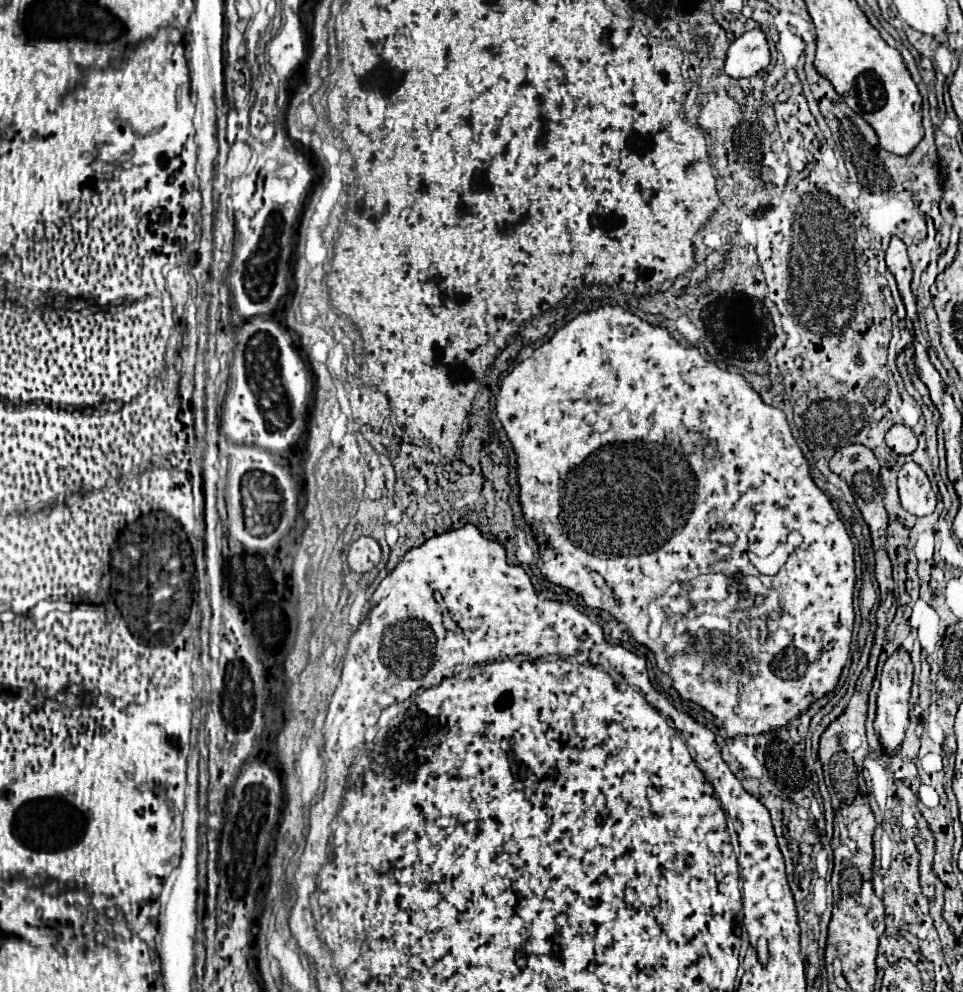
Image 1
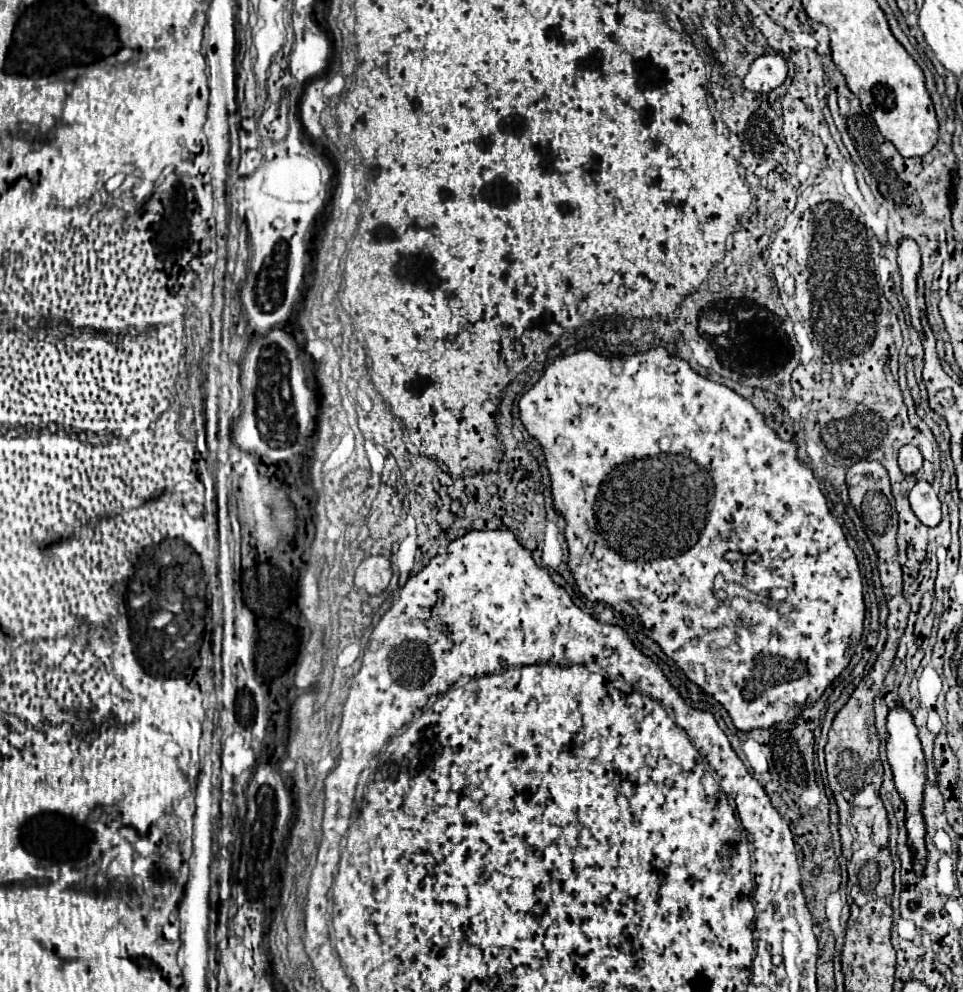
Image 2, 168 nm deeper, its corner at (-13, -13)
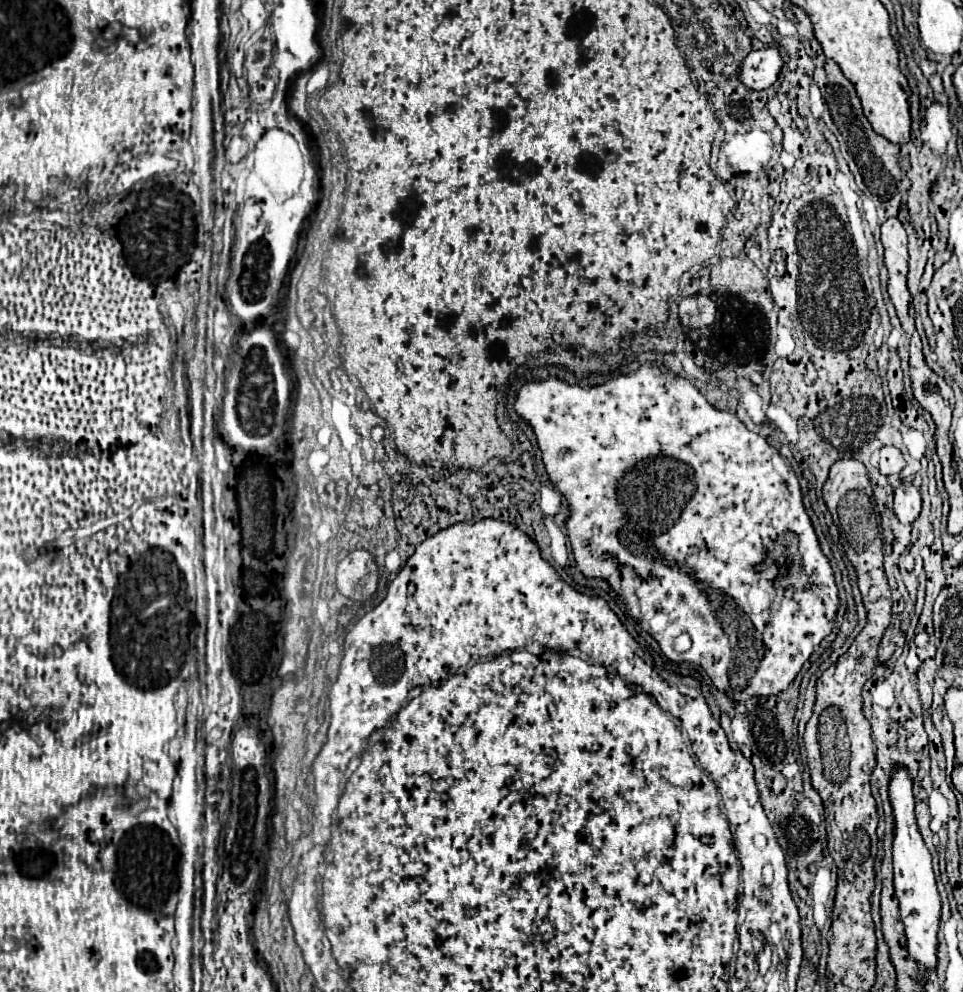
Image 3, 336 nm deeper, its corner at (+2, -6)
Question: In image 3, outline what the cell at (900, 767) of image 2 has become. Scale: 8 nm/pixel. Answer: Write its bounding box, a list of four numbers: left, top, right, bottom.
[889,770,941,970]

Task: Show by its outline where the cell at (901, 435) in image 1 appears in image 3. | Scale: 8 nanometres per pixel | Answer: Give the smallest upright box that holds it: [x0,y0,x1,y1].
[879,446,905,476]

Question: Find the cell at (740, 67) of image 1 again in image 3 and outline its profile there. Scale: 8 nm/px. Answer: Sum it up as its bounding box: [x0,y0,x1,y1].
[741,48,783,90]

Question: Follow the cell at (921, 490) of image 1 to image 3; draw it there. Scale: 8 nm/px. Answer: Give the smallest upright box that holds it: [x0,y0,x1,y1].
[893,482,921,524]

